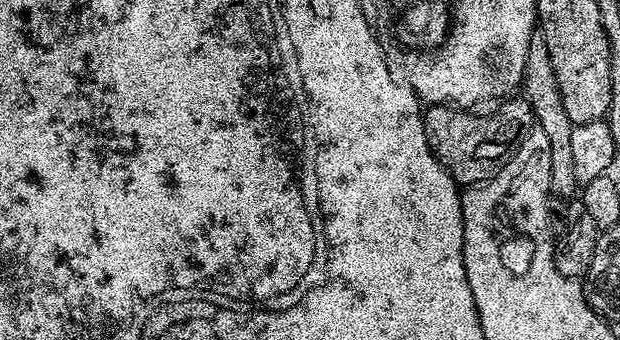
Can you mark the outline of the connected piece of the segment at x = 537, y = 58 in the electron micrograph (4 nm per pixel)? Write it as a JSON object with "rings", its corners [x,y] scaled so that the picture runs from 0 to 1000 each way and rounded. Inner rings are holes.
{"rings":[[[863,94],[852,129],[852,171],[845,176],[845,224],[840,274],[855,309],[865,368],[884,400],[890,424],[890,518],[887,568],[895,585],[927,579],[935,538],[929,529],[929,503],[923,485],[923,353],[910,321],[910,294],[903,294],[903,247],[897,247],[897,212],[890,212],[890,165],[884,165],[884,129],[873,94]],[[927,556],[927,559],[926,559]]]}

